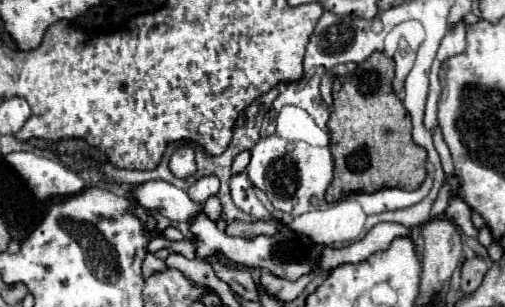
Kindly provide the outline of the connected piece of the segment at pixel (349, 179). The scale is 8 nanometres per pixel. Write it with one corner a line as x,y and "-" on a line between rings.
372,53
354,73
336,77
332,85
334,107
328,119
334,179
326,201
334,203
346,193
374,193
384,187
414,191
426,177
426,151
412,143
412,123
402,101
392,91
394,61
384,53

